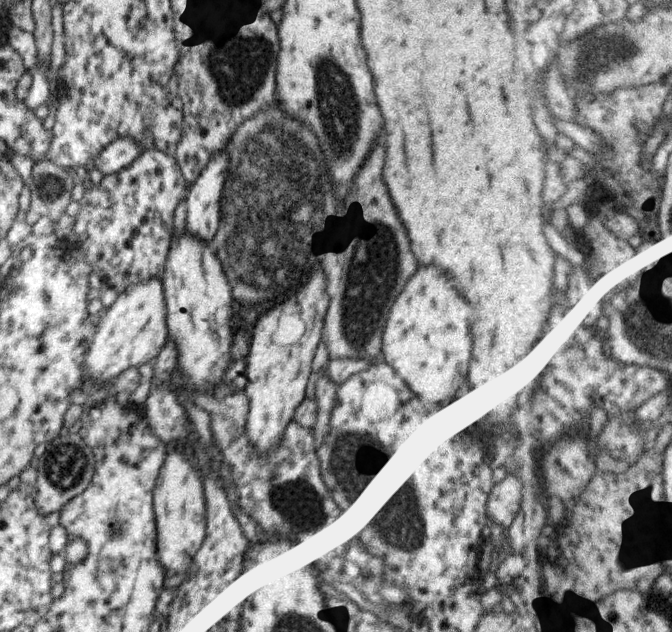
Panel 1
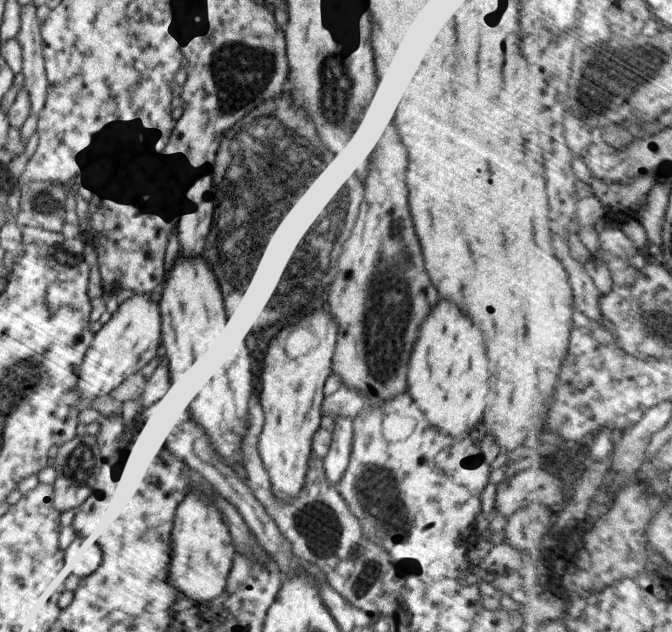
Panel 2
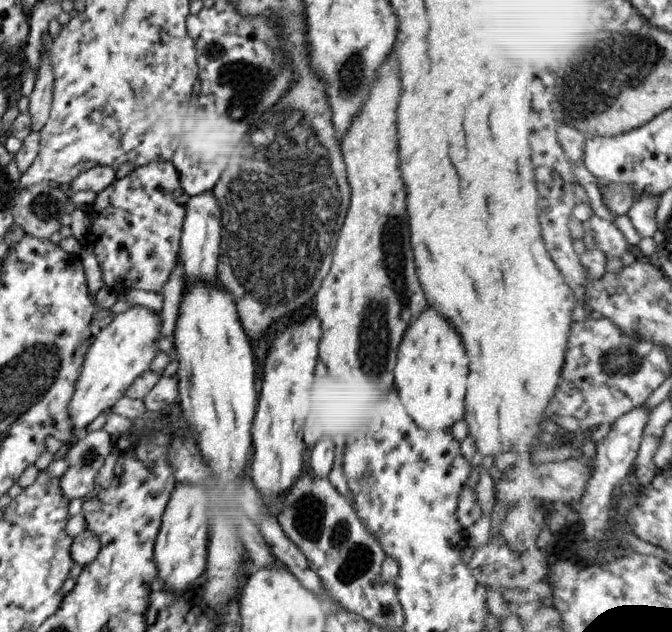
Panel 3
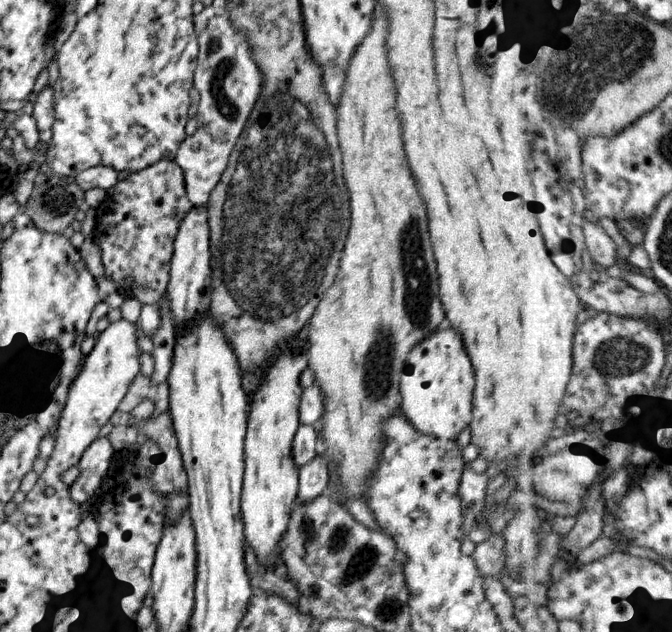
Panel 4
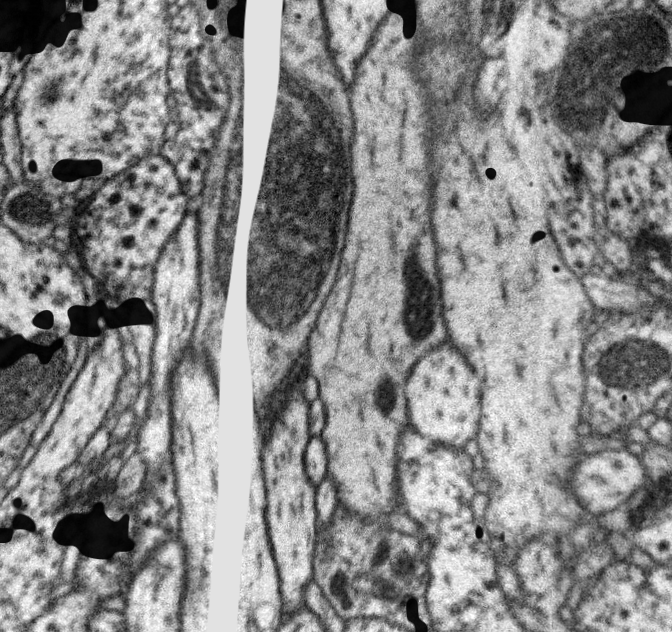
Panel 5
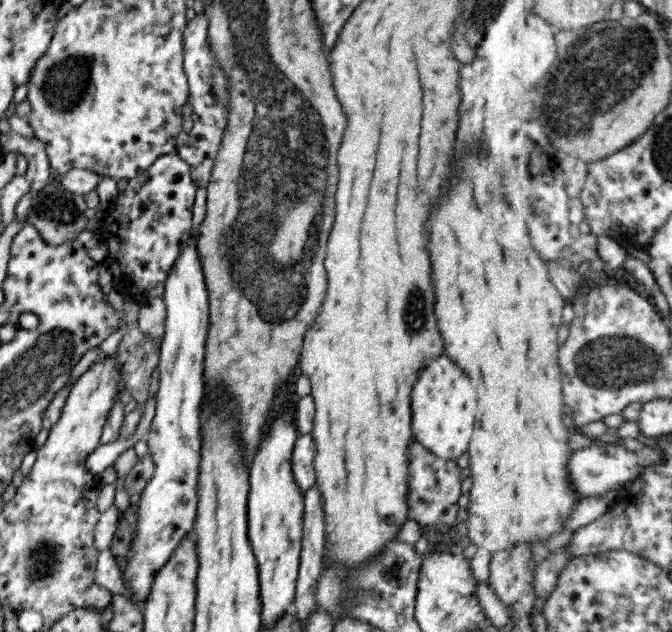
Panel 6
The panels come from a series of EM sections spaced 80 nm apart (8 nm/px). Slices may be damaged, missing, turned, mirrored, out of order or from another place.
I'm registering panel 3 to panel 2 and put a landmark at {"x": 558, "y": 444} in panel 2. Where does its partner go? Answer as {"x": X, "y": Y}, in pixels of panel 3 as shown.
{"x": 547, "y": 434}

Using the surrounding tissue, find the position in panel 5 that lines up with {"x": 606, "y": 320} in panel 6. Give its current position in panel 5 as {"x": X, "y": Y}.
{"x": 629, "y": 324}

